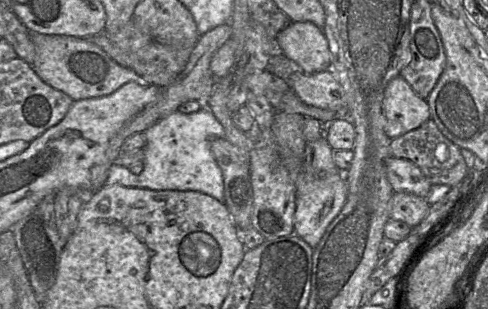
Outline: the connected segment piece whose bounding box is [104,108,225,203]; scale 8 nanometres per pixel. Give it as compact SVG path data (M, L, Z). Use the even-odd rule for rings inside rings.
M201 108L198 112L190 114L177 110L143 133L146 139L143 148L143 171L137 175L125 166L113 164L104 186L121 184L125 187L152 190L198 191L224 203L223 175L211 152L210 141L213 138L224 138L225 133L209 109Z

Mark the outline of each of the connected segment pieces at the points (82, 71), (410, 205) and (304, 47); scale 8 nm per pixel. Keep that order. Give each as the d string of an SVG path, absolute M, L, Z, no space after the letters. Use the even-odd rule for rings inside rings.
M30 33L30 38L35 47L32 64L35 73L46 84L64 92L73 101L110 95L128 82L135 82L143 87L150 86L147 80L116 63L90 39L39 33Z
M395 192L390 201L389 217L393 220L403 221L410 227L415 227L426 217L429 206L425 198Z
M311 22L290 23L277 36L276 46L306 74L327 70L332 62L323 30Z

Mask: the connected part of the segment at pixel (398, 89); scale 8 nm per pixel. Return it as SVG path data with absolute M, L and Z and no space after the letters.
M401 76L393 78L385 88L382 109L385 116L385 134L394 139L421 126L430 119L427 100L419 97Z

